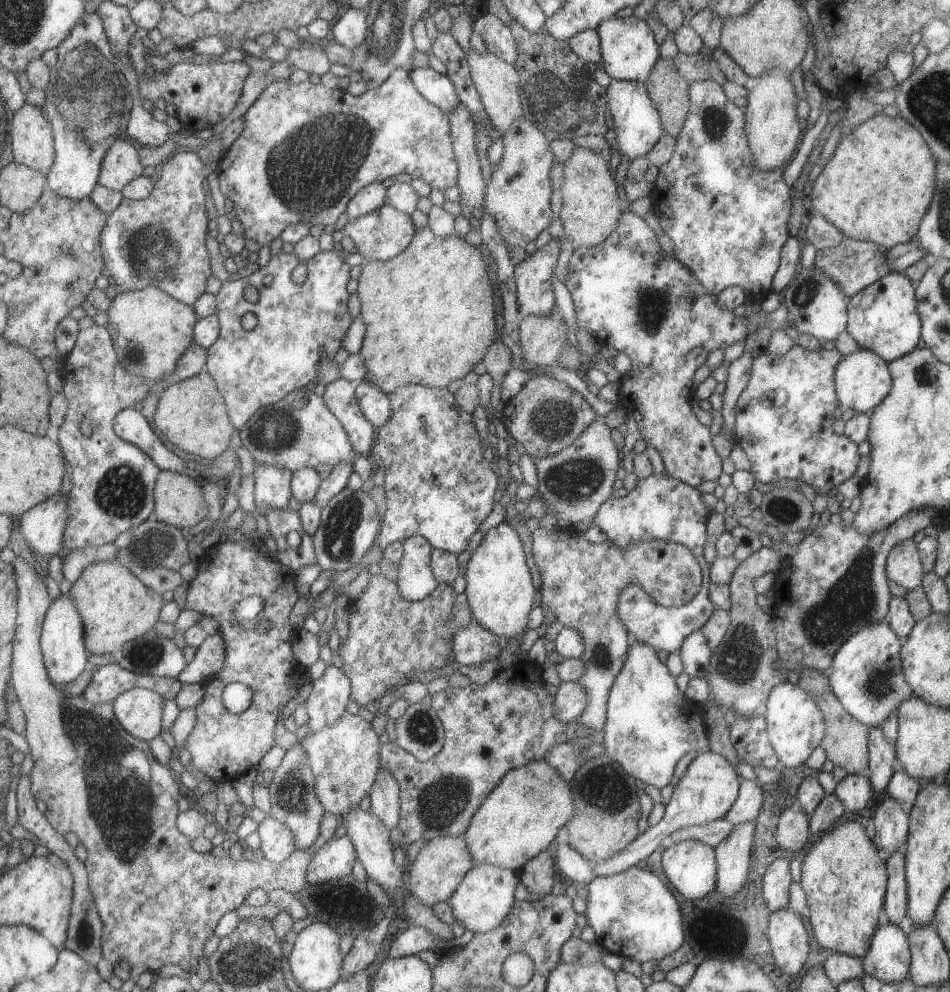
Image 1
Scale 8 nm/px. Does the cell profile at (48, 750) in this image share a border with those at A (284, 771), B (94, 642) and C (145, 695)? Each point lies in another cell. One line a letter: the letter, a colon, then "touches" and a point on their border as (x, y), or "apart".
A: touches (311, 847)
B: apart
C: touches (124, 727)

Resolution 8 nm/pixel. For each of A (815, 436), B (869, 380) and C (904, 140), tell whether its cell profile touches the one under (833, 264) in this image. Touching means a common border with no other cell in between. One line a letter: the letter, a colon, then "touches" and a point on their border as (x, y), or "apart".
A: apart
B: apart
C: touches (865, 241)

